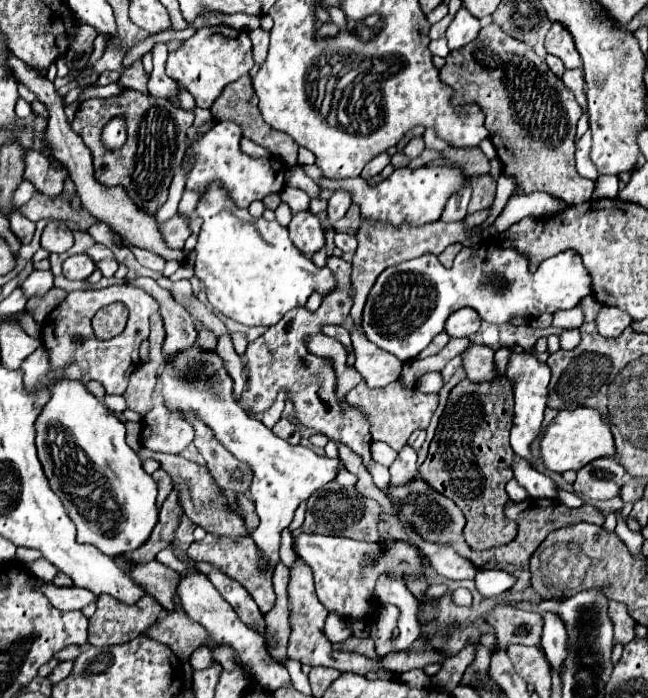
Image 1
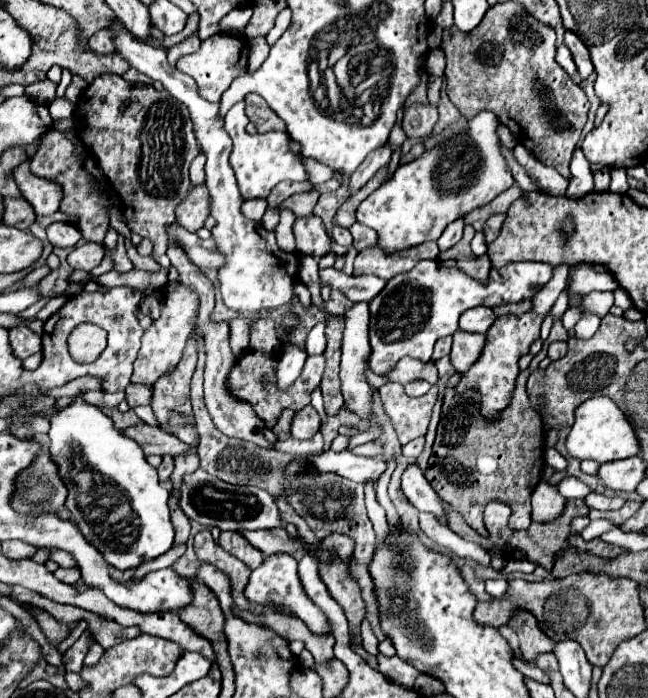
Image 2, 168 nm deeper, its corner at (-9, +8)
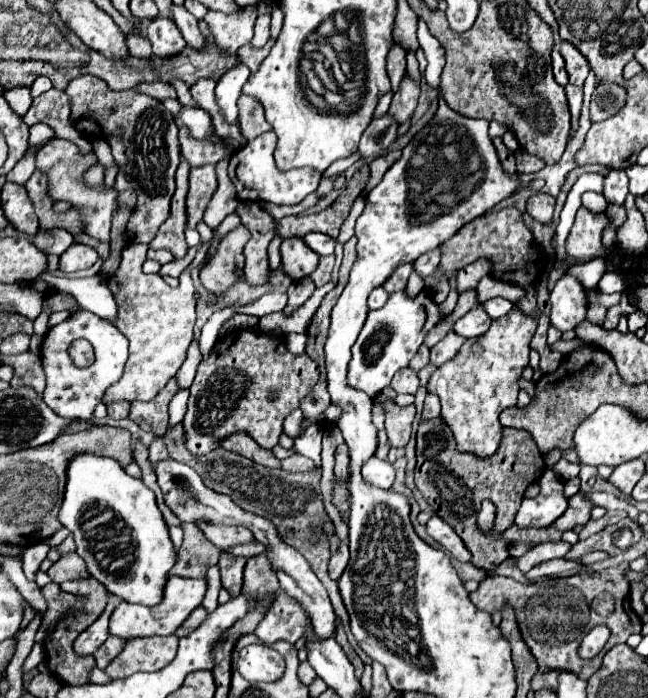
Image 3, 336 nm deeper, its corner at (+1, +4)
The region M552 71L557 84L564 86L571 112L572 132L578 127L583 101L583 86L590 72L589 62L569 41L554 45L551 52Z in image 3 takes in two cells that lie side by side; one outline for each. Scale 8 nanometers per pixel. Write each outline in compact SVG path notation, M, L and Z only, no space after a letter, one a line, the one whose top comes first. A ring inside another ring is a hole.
M562 41L560 53L565 61L568 74L567 86L564 86L567 102L571 112L572 132L578 127L580 111L583 101L583 86L585 79L590 72L589 62L581 55L579 50L570 44L569 41Z
M560 45L552 47L551 58L554 79L557 80L558 85L567 86L568 74L565 61L560 53Z

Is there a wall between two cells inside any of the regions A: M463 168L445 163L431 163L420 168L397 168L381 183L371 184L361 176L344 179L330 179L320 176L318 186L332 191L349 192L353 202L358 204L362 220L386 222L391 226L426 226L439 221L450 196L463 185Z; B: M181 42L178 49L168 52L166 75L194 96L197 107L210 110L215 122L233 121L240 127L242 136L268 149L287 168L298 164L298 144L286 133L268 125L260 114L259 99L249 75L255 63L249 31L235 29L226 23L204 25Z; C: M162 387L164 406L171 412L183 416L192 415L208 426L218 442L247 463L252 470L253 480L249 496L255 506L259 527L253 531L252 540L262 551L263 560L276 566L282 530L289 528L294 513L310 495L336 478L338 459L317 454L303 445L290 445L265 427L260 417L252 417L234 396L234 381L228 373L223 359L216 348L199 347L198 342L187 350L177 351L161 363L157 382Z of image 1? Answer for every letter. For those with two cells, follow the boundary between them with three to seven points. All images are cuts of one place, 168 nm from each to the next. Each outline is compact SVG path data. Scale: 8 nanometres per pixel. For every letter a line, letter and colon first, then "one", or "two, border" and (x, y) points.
A: one
B: two, border (249, 73), (230, 82), (211, 103), (210, 109)
C: one

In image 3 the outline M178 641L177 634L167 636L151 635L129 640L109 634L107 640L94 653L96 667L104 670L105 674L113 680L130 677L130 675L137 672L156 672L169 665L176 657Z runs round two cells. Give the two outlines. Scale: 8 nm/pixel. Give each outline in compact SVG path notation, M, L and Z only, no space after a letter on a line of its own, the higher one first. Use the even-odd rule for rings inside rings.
M109 634L107 640L103 642L94 653L96 667L100 667L101 670L104 670L105 667L123 651L126 643L126 639Z
M177 634L129 639L123 651L105 667L104 672L116 680L137 672L159 671L176 657L178 641Z

